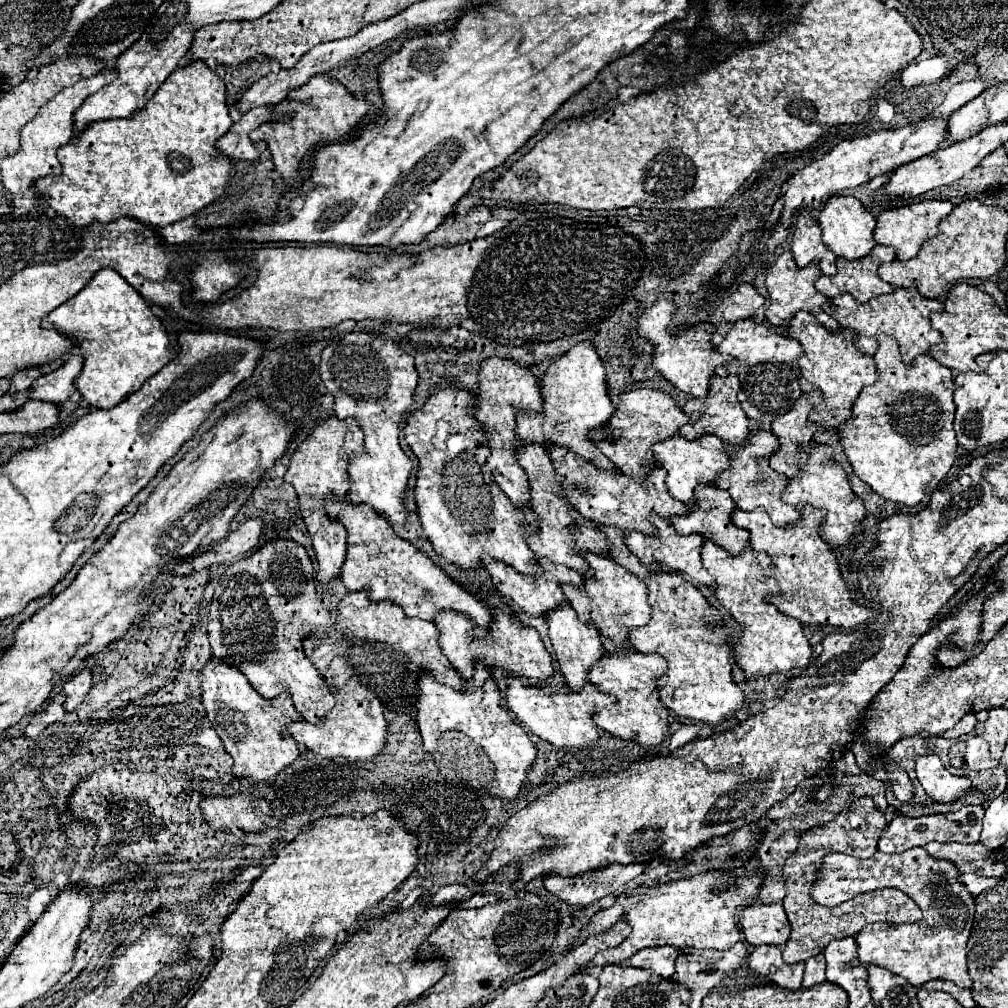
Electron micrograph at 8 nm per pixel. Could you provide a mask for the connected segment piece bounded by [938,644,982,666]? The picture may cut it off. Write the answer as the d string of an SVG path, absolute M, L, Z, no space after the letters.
M982 644L976 650L972 650L972 652L966 652L966 650L962 650L962 652L958 652L958 650L942 650L942 652L938 652L940 664L942 666L958 666L964 660L968 660L970 656L974 656L974 652L980 652L980 648L982 648Z

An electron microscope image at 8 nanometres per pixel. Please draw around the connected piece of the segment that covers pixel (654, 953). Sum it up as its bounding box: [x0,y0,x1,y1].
[628,946,678,978]

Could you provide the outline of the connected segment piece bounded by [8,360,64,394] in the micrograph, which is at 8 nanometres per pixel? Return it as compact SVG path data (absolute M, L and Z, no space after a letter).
M56 360L56 362L50 362L50 364L44 364L44 366L38 366L38 368L30 368L30 370L22 370L18 374L12 376L12 384L10 384L10 394L14 392L20 392L20 390L28 390L32 386L32 382L48 372L54 372L56 368L60 368L64 364L64 360Z

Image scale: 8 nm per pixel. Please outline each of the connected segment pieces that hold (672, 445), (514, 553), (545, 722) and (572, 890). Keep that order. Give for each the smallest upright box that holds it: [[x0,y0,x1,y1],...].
[[654,436,730,508],[404,388,542,576],[506,678,608,748],[544,864,644,906]]

